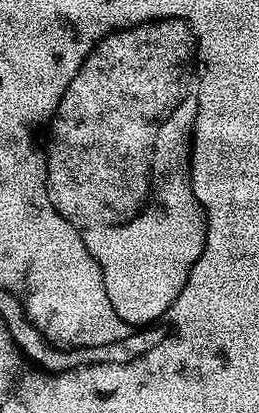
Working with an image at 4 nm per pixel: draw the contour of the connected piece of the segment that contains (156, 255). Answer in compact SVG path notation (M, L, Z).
M186 94L170 111L168 118L164 118L150 155L150 191L141 213L133 216L126 224L117 224L111 228L88 228L81 233L85 255L89 259L91 256L98 263L98 272L102 275L101 291L106 293L106 300L114 315L123 324L149 326L161 320L168 306L176 302L184 282L188 282L192 266L204 250L206 214L202 211L190 181L190 154L197 113L197 95Z

